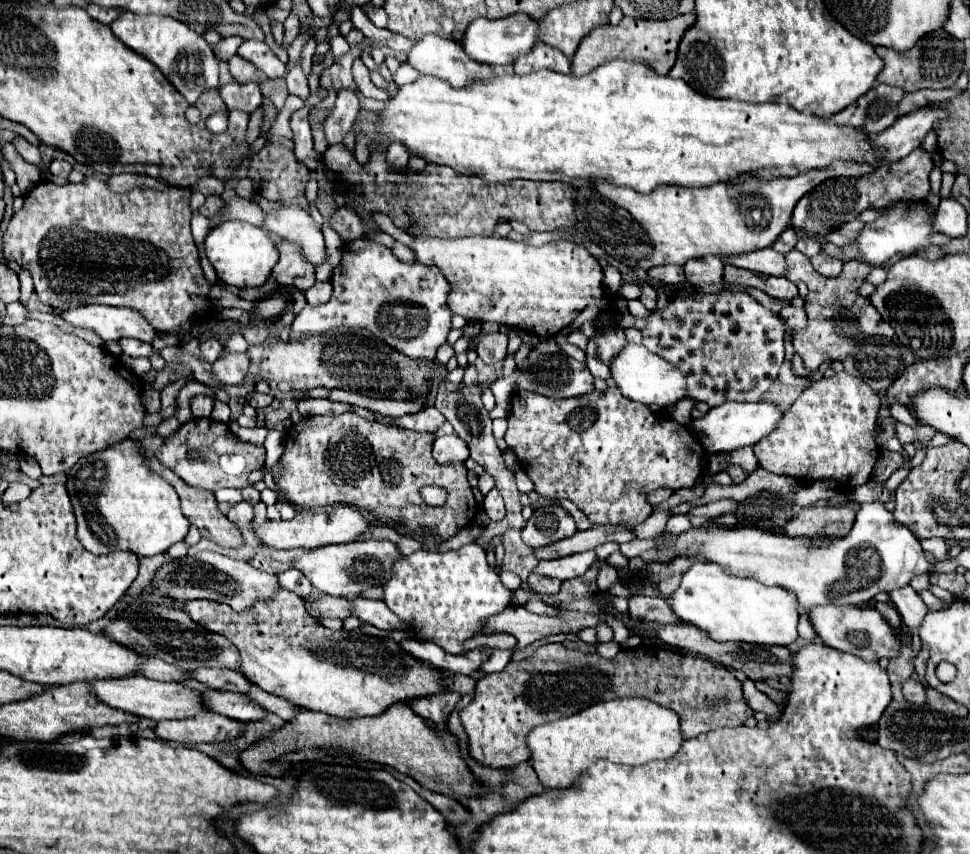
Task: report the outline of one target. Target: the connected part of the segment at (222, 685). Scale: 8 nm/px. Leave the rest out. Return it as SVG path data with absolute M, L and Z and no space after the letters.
M197 669L189 671L189 677L211 687L211 689L221 689L221 691L237 691L237 693L247 693L251 683L233 669Z

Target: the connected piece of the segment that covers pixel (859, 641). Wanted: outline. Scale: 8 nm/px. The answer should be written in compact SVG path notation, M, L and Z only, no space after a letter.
M817 605L805 609L803 613L809 617L815 633L823 639L827 647L853 653L869 661L879 661L881 657L895 657L899 651L899 641L895 637L895 631L875 609L853 607L853 605L825 605L825 607Z

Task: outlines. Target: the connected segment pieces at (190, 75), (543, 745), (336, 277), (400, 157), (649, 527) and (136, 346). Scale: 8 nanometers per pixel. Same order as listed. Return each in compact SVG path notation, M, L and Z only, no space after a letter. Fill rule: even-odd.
M123 11L113 23L111 31L135 53L153 61L153 65L173 83L173 87L189 101L195 103L201 91L217 87L219 81L219 61L215 59L207 41L191 31L185 23L173 17L161 15L135 15L131 11Z
M621 697L595 703L581 713L535 727L527 735L531 765L547 789L569 787L595 759L609 759L619 765L643 765L655 759L673 757L683 743L679 717L645 697Z
M357 239L345 245L341 263L333 271L331 285L333 285L331 301L317 307L307 305L291 323L293 331L323 333L333 327L361 327L413 359L435 359L437 347L447 341L447 335L451 331L451 315L453 315L447 307L449 283L437 267L403 263L397 257L393 257L393 253L385 245L379 245L369 239Z
M391 143L387 147L387 163L393 169L405 169L409 161L409 153L405 151L405 147L401 147L401 143Z
M664 509L660 511L653 511L645 523L641 523L641 527L635 527L635 535L639 539L655 539L663 533L668 519L671 517L670 509Z
M121 339L119 345L121 345L123 353L129 357L149 357L153 353L153 347L149 343L143 343L137 339Z

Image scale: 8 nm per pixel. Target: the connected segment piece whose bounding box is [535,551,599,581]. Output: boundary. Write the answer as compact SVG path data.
M585 551L585 553L577 553L577 555L553 559L553 561L539 561L535 571L541 575L549 575L549 577L567 581L567 579L575 579L575 577L583 575L597 561L599 561L599 557L595 551Z

